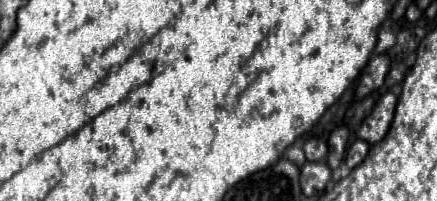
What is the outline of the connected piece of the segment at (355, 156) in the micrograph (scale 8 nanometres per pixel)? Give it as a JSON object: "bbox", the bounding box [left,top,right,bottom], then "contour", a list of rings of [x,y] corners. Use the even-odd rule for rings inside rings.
{"bbox":[346,140,370,168],"contour":[[[356,140],[356,142],[348,148],[348,152],[346,152],[346,166],[348,166],[348,168],[358,166],[358,164],[364,160],[364,156],[368,154],[368,148],[370,148],[368,142]]]}

